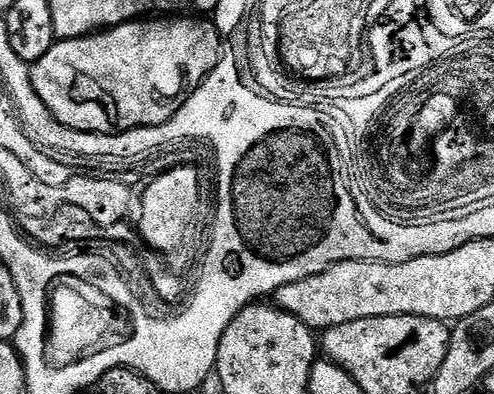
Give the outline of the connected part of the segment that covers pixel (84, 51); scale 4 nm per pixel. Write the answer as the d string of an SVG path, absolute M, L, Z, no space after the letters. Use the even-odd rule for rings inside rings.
M140 18L132 20L129 24L118 24L116 28L100 30L90 36L81 36L77 40L59 40L35 64L30 65L31 85L33 90L45 102L45 106L59 121L67 128L72 128L78 132L127 132L130 128L156 128L165 122L169 122L184 107L190 92L195 92L203 84L203 79L210 72L214 73L218 69L221 53L219 53L219 43L221 37L216 30L214 23L207 18Z

